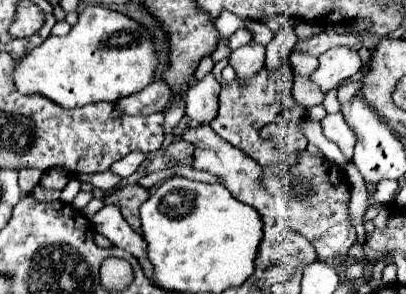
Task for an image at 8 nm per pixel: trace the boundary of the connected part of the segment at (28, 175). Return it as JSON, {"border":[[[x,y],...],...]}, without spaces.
{"border":[[[21,169],[19,171],[19,187],[21,187],[21,191],[25,195],[31,193],[31,189],[37,187],[39,179],[41,179],[41,171],[37,171],[37,169]]]}

